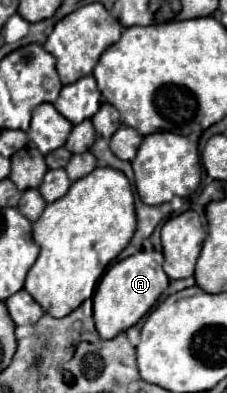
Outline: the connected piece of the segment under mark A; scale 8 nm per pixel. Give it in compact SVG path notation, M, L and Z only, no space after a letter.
M157 250L149 252L137 252L125 260L115 262L101 278L96 287L92 299L93 324L101 338L115 338L117 334L125 332L133 324L137 324L151 306L161 298L161 294L167 290L169 278L163 272L163 254Z

